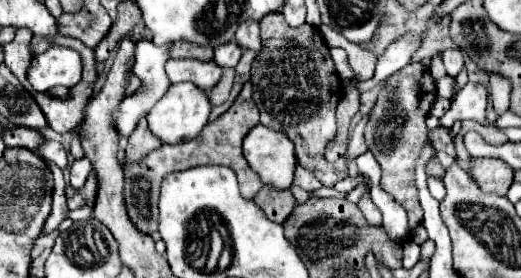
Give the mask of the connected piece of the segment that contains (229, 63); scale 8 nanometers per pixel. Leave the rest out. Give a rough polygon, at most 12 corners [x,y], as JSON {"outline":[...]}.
{"outline":[[236,42],[214,48],[214,62],[234,68],[242,56]]}

